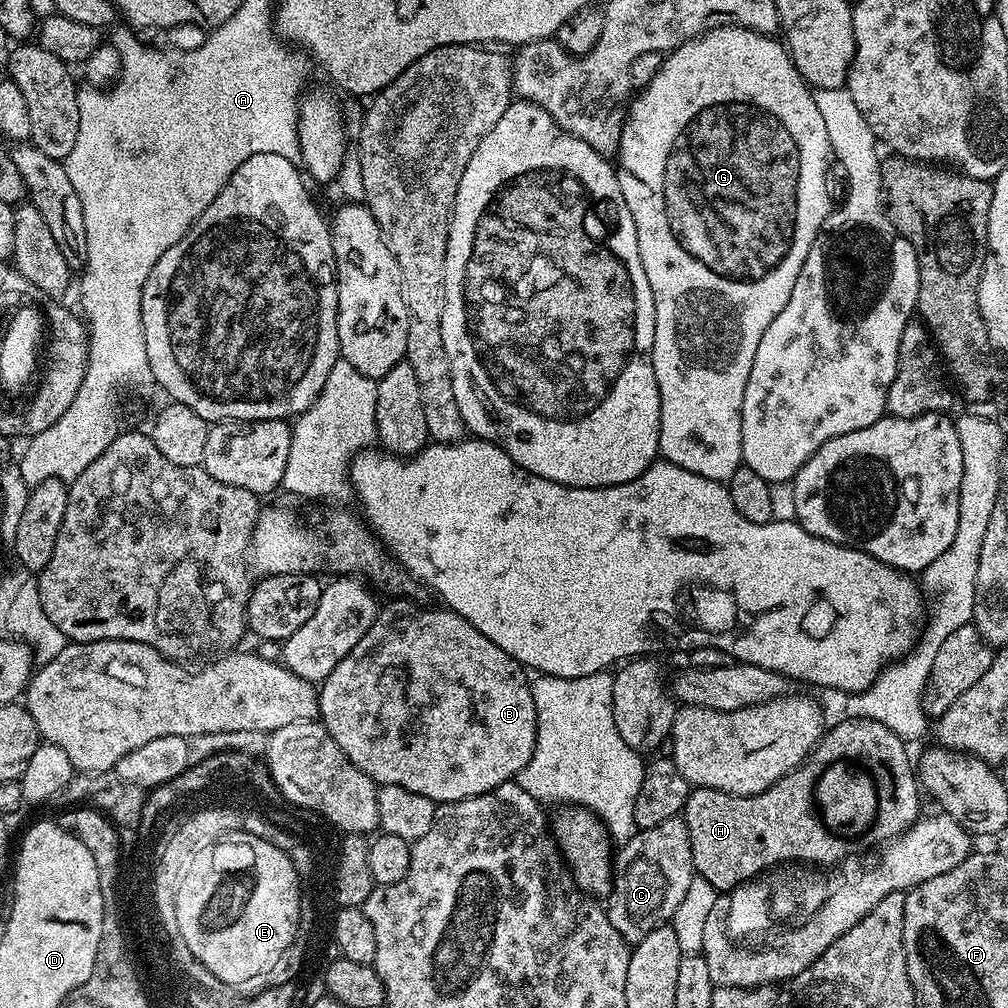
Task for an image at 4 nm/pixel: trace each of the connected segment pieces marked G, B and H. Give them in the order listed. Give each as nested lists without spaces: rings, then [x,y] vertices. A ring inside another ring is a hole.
[[[721,26],[672,49],[661,59],[658,74],[654,74],[652,81],[639,89],[629,103],[618,153],[620,164],[616,177],[622,186],[622,198],[626,198],[626,206],[634,218],[638,254],[646,270],[646,282],[650,282],[654,294],[652,365],[660,395],[659,455],[674,466],[682,466],[682,470],[690,470],[690,474],[721,482],[728,481],[734,470],[742,467],[742,398],[746,394],[750,366],[754,366],[758,342],[762,342],[766,326],[782,314],[782,306],[790,302],[790,290],[794,290],[794,282],[798,282],[802,262],[806,262],[806,254],[810,254],[813,244],[817,243],[820,227],[825,227],[828,216],[838,204],[836,184],[832,181],[834,157],[830,137],[826,135],[826,125],[818,111],[813,89],[798,74],[787,47],[779,39],[772,39],[776,38],[749,28]]]
[[[392,600],[376,613],[374,622],[362,638],[358,638],[358,646],[330,670],[318,688],[320,698],[319,723],[324,725],[333,742],[340,747],[342,754],[358,770],[365,772],[377,786],[393,784],[402,786],[414,794],[422,794],[430,798],[436,805],[453,804],[466,798],[474,798],[494,790],[498,786],[515,781],[516,775],[528,765],[536,745],[536,711],[532,697],[532,685],[529,673],[524,665],[518,663],[502,646],[494,646],[486,634],[474,630],[466,618],[456,612],[436,608],[419,608],[408,600]]]
[[[844,718],[841,724],[833,728],[831,725],[825,731],[804,763],[787,772],[762,794],[728,796],[722,790],[693,787],[684,803],[682,818],[690,834],[695,875],[710,882],[717,893],[728,894],[781,862],[803,862],[811,866],[836,864],[855,852],[864,852],[875,844],[883,845],[895,840],[922,816],[918,772],[913,757],[912,760],[908,757],[908,748],[909,745],[894,734],[894,730],[886,730],[882,722]]]

